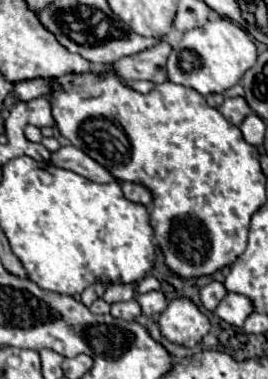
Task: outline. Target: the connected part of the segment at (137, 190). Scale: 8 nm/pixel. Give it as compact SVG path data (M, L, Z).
M122 182L122 192L124 196L130 200L130 202L138 202L138 204L144 204L148 206L152 202L152 194L146 186L142 184L134 184L134 182Z

